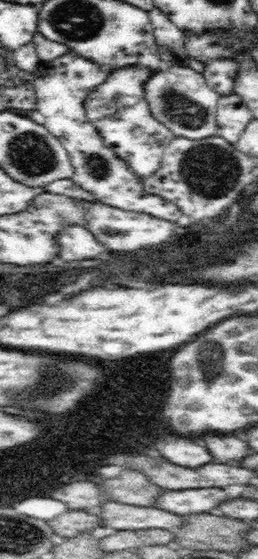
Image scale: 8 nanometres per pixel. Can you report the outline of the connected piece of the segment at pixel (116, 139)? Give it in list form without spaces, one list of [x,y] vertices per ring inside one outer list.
[[[139,66],[117,68],[105,83],[87,95],[83,103],[85,115],[97,128],[103,143],[131,167],[141,182],[159,169],[165,148],[176,137],[165,124],[153,117],[149,102],[145,99],[143,85],[154,75],[154,71]]]

